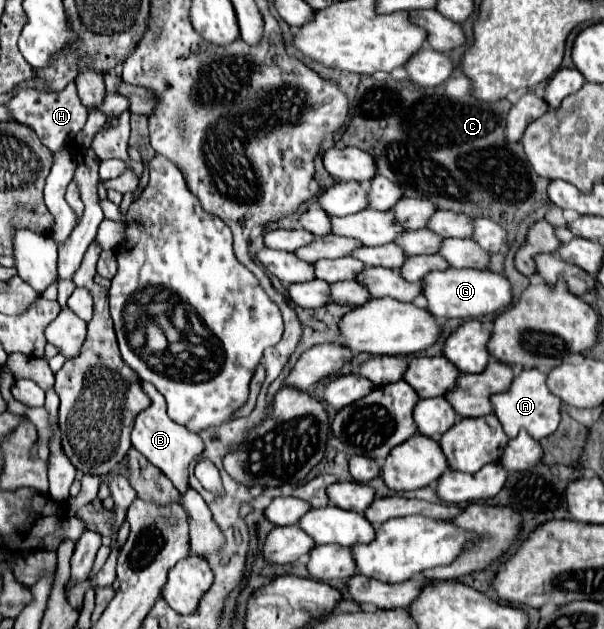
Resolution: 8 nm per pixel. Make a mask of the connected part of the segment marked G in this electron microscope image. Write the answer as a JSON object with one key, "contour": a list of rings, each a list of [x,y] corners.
{"contour":[[[444,269],[432,271],[424,277],[424,297],[428,299],[426,309],[434,313],[434,317],[460,317],[474,319],[484,317],[496,311],[504,311],[512,303],[512,287],[510,281],[502,273],[494,271],[478,271],[478,269]]]}

